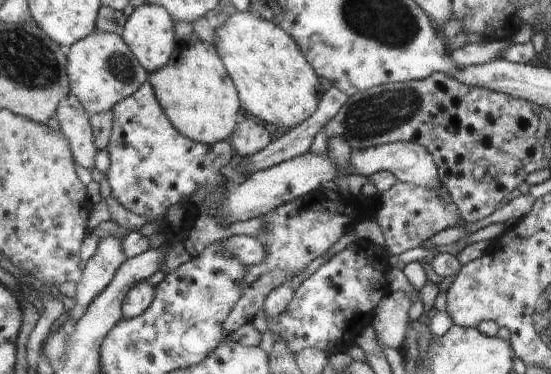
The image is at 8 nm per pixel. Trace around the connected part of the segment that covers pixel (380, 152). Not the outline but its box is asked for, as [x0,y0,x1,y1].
[350,141,441,189]

